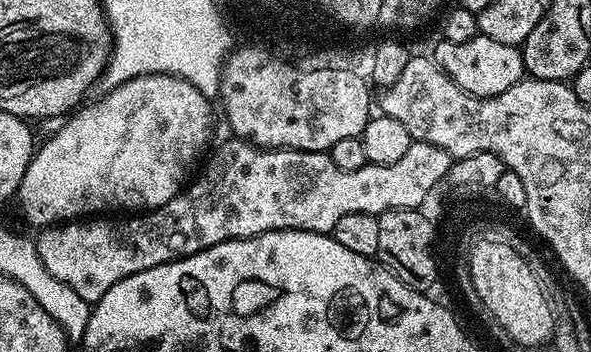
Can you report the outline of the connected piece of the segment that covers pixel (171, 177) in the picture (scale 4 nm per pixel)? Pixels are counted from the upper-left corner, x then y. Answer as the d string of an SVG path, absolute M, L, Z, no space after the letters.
M151 73L105 94L101 101L77 108L65 125L33 152L30 167L22 175L18 202L21 215L35 227L88 219L105 211L162 207L184 188L196 156L209 148L211 104L186 79Z

